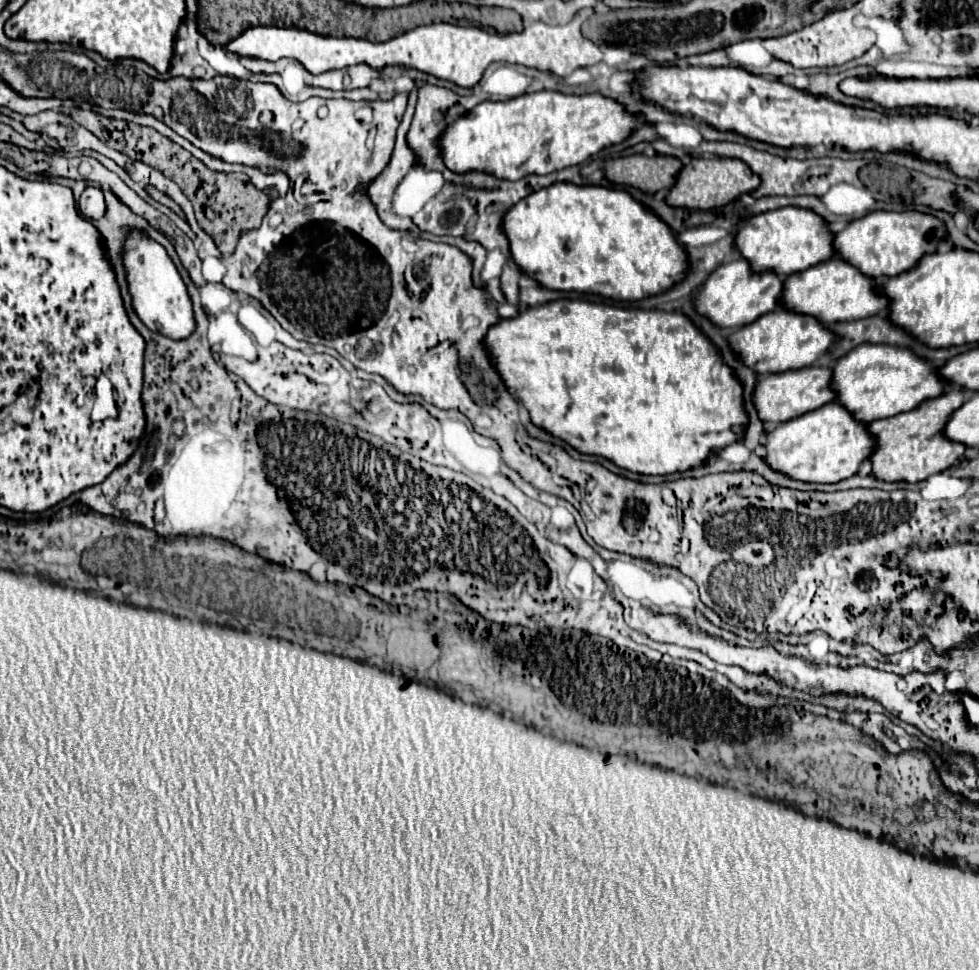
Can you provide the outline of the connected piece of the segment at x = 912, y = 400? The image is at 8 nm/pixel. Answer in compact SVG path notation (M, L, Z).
M860 344L836 360L830 388L834 388L838 404L842 404L854 416L854 420L874 422L914 410L924 400L940 396L946 382L938 378L934 366L916 358L910 350L888 344Z

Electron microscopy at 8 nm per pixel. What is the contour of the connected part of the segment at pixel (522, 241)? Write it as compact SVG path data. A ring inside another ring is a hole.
M556 182L538 192L532 192L530 196L526 196L518 204L514 204L514 208L510 208L510 212L506 212L506 238L510 240L510 254L512 254L514 262L522 268L522 274L534 278L540 286L550 288L550 290L560 290L560 292L594 292L594 294L606 296L610 300L634 302L634 300L642 300L646 296L660 294L684 278L686 264L688 264L686 250L678 244L676 234L658 216L654 216L650 210L646 210L642 204L638 204L628 192L612 190L612 188L604 188L604 186L576 186L576 184L568 184L568 182Z

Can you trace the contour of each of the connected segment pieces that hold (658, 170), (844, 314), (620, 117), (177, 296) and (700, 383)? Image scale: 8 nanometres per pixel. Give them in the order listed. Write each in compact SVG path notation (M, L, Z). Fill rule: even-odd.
M626 156L626 158L612 158L604 162L606 178L612 184L626 184L634 186L646 194L656 194L660 190L668 190L674 184L676 174L680 172L682 164L678 158L672 156Z
M834 256L808 270L786 276L782 280L782 296L778 296L778 304L794 314L814 316L820 324L836 324L872 316L878 310L884 310L888 300L874 292L874 284L870 284L862 272Z
M534 92L522 94L504 102L482 102L458 120L446 126L446 132L438 136L440 156L444 166L456 174L464 172L486 172L502 180L520 180L530 174L550 174L566 166L574 166L596 154L598 150L622 142L634 128L636 118L626 108L602 94L560 94L560 92Z
M132 232L130 236L138 240L138 248L124 252L124 264L128 270L128 286L134 298L132 304L136 314L152 332L158 332L172 340L190 338L196 328L196 320L194 320L192 300L182 276L178 274L170 256L158 242L154 242L142 232Z
M556 300L542 306L530 306L514 318L500 318L490 332L486 332L486 356L490 356L490 364L498 368L506 388L514 392L514 398L528 410L534 426L544 428L554 438L568 442L580 454L602 456L616 466L636 472L636 474L672 474L684 472L696 466L702 466L716 448L724 448L742 438L746 430L748 416L742 404L742 386L732 374L732 370L724 364L718 350L708 342L708 338L694 328L694 324L678 312L664 310L640 310L640 308L614 308L608 304L594 304L584 300Z

